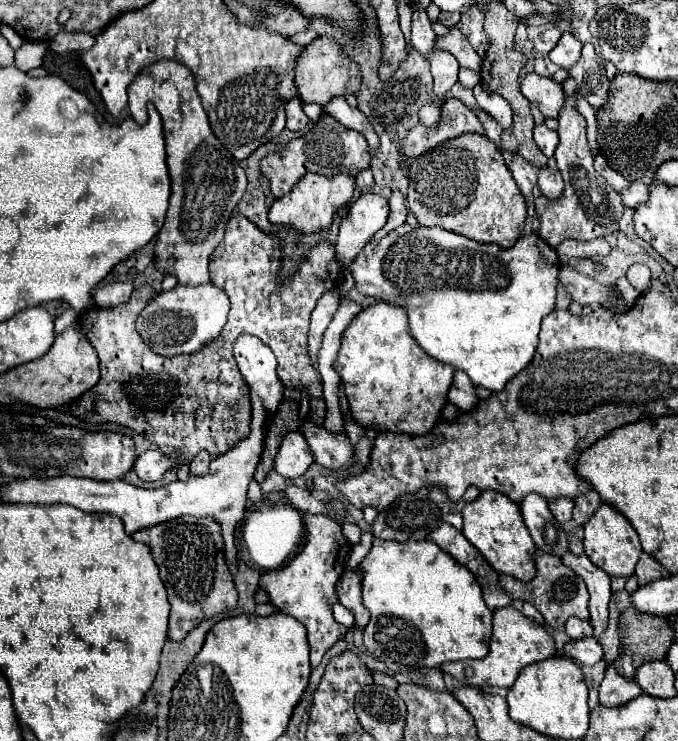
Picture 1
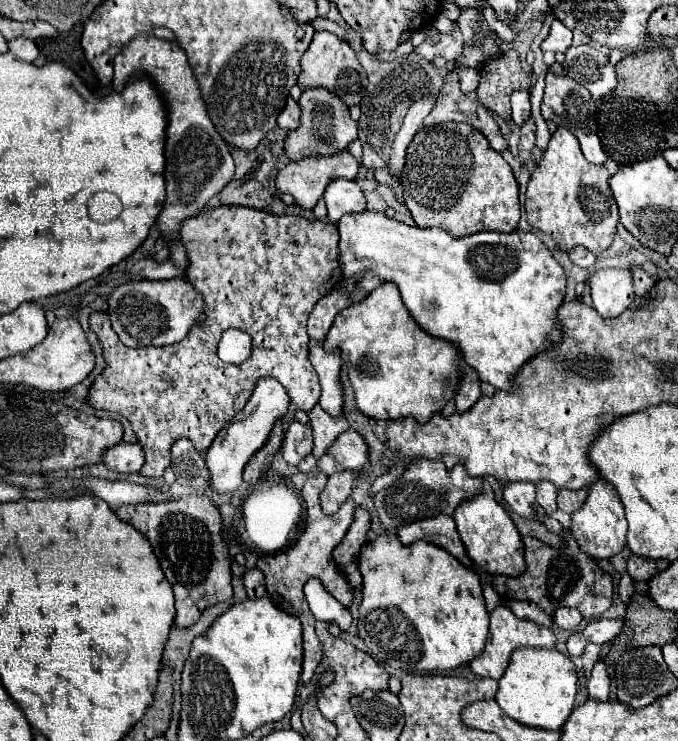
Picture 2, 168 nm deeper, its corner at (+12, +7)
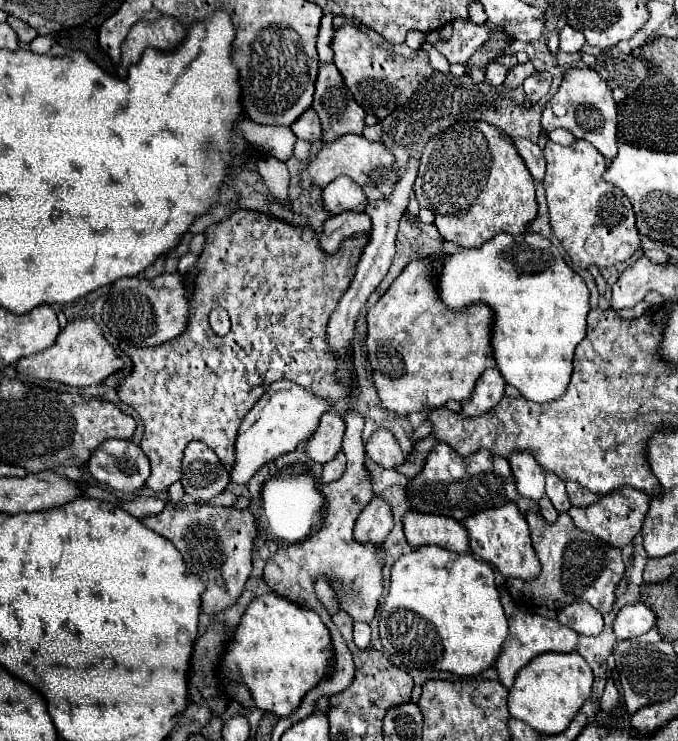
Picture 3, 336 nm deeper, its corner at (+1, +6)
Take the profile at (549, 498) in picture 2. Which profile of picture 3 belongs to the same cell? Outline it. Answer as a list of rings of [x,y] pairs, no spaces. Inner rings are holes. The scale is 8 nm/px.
[[[547,474],[547,486],[545,486],[545,494],[549,496],[549,500],[553,502],[557,512],[569,512],[571,504],[569,504],[569,496],[565,490],[565,484],[555,478],[555,474]]]

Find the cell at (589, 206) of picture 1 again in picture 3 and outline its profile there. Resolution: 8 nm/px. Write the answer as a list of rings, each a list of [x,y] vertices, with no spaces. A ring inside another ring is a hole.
[[[549,140],[543,152],[547,160],[543,186],[547,190],[551,228],[567,256],[581,268],[587,268],[589,264],[597,264],[599,268],[613,266],[633,256],[639,248],[633,208],[615,184],[603,180],[607,162],[595,146],[587,140],[575,140],[569,146]]]

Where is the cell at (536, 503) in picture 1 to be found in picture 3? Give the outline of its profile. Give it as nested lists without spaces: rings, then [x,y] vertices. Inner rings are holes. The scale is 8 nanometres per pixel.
[[[513,454],[509,458],[511,472],[515,476],[517,492],[529,500],[541,500],[545,496],[545,474],[531,454]]]

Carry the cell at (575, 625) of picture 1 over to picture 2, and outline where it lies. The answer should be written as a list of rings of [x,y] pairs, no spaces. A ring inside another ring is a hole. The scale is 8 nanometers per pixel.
[[[560,607],[556,613],[554,613],[554,623],[560,627],[560,629],[566,629],[566,631],[574,631],[582,621],[582,613],[578,609],[570,609],[570,607]]]

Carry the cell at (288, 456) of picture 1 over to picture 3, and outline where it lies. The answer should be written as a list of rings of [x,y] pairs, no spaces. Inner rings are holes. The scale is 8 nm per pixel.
[[[325,412],[319,420],[319,426],[311,434],[311,438],[305,442],[305,454],[313,462],[325,464],[341,450],[343,440],[343,420],[337,412]]]

